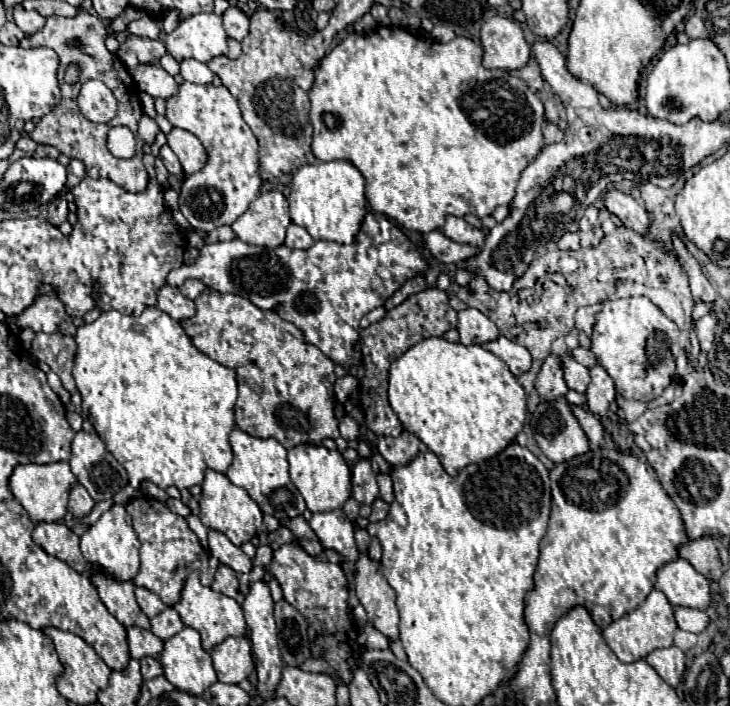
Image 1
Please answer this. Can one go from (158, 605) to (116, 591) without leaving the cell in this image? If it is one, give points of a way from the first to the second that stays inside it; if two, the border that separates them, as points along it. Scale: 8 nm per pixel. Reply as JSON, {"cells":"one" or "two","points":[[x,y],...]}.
{"cells":"two","points":[[135,587],[136,600],[142,612],[150,619]]}

